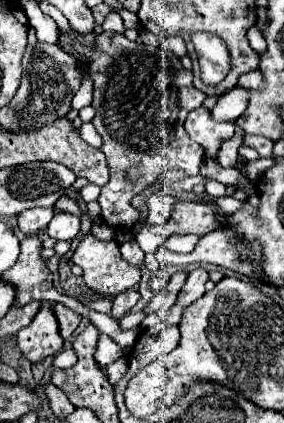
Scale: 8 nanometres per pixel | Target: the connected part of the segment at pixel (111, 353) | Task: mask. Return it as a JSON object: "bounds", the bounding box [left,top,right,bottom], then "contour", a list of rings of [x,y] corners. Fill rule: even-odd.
{"bounds":[94,336,124,370],"contour":[[[100,336],[98,338],[98,348],[96,348],[96,354],[94,354],[94,360],[96,364],[106,370],[108,364],[116,362],[118,358],[124,356],[124,350],[110,338],[110,336]]]}

